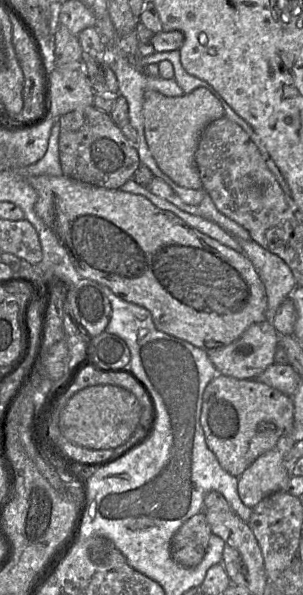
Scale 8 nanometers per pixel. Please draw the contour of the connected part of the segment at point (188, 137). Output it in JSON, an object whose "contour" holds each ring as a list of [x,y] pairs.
{"contour":[[[198,87],[179,97],[168,97],[155,90],[146,90],[142,114],[148,148],[159,169],[178,186],[202,189],[195,153],[204,128],[225,116],[220,101],[204,87]]]}

